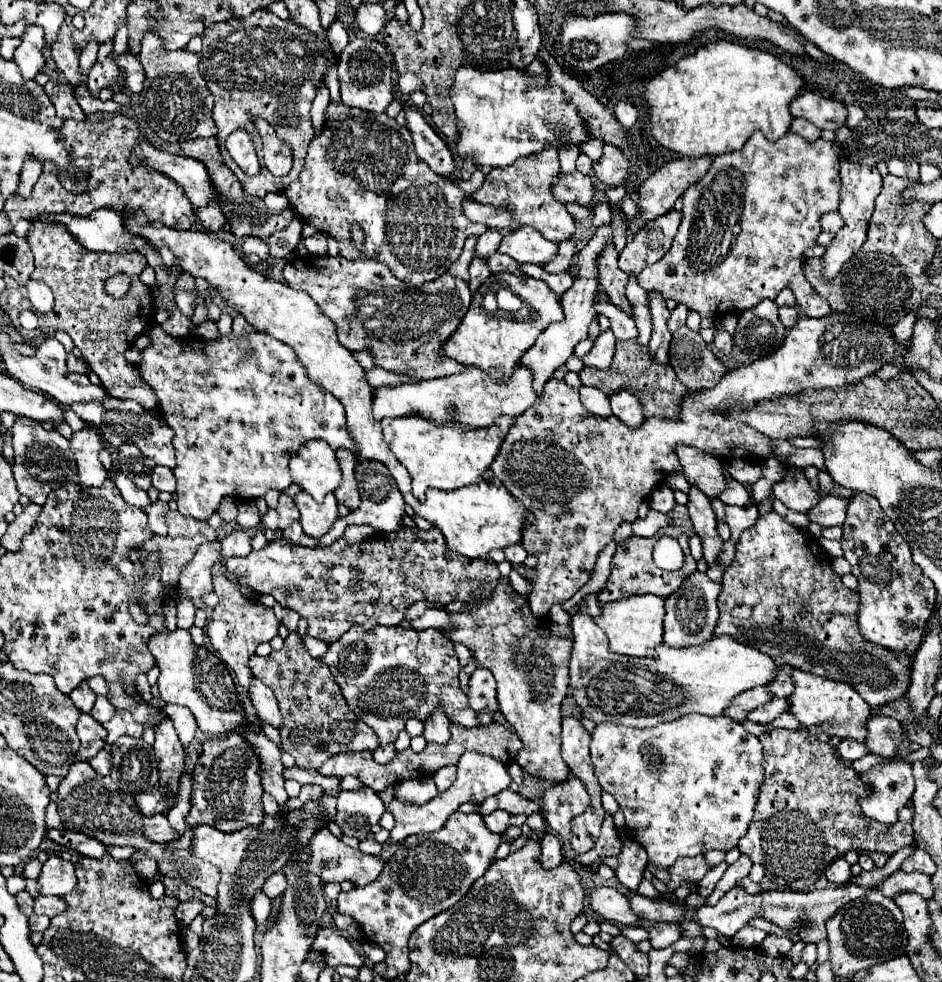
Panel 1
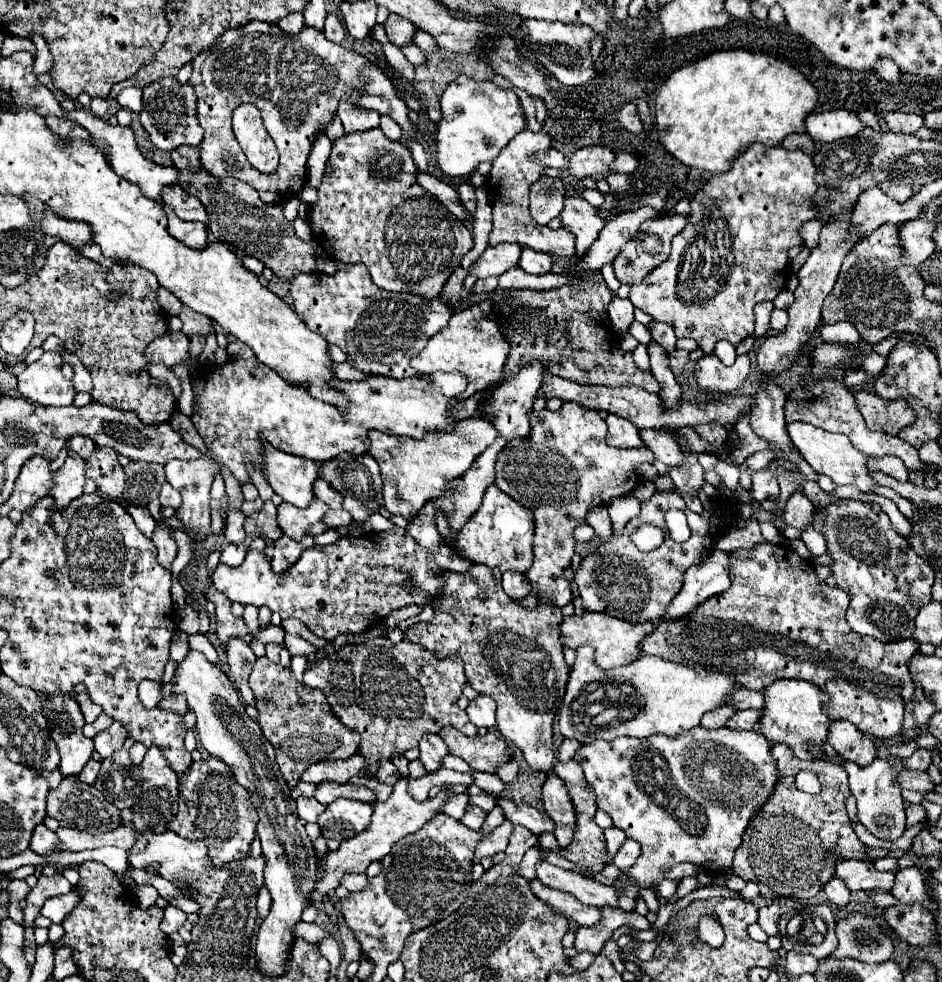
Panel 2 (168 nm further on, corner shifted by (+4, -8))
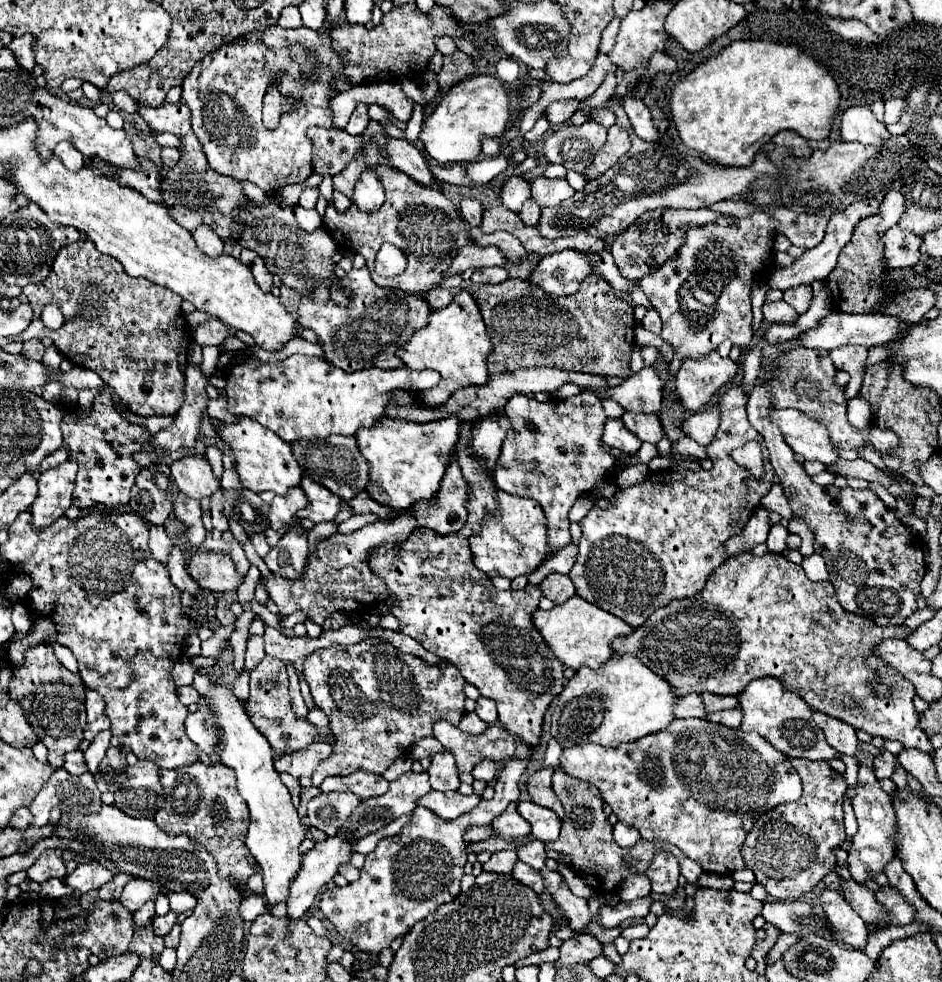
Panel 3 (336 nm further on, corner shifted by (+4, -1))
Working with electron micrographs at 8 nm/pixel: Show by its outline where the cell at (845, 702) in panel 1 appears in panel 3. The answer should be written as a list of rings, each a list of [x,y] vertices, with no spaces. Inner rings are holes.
[[[757,678],[753,680],[741,694],[739,694],[739,706],[743,710],[743,732],[757,732],[763,738],[767,738],[777,750],[781,750],[787,756],[793,758],[807,758],[807,760],[831,760],[839,756],[837,750],[833,750],[825,742],[825,734],[817,724],[813,722],[813,710],[805,700],[801,700],[799,694],[793,694],[793,690],[787,690],[781,680],[777,678]]]

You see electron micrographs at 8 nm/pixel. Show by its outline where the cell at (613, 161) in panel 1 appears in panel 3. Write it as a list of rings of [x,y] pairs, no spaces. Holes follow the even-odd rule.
[[[585,122],[581,126],[559,128],[545,140],[545,158],[559,162],[567,170],[583,174],[599,148],[607,140],[607,128],[599,122]]]

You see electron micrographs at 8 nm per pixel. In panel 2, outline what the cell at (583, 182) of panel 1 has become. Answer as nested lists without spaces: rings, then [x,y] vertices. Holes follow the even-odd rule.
[[[541,177],[533,183],[531,189],[531,205],[529,213],[537,225],[547,225],[553,217],[557,217],[563,209],[563,199],[569,195],[561,179]]]

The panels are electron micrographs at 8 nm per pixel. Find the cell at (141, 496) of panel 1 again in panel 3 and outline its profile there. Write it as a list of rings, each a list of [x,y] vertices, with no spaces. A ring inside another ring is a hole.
[[[151,524],[151,526],[149,526],[149,548],[151,548],[151,552],[153,552],[153,558],[157,558],[159,562],[165,564],[171,546],[173,546],[173,542],[171,542],[171,538],[167,536],[165,528]]]

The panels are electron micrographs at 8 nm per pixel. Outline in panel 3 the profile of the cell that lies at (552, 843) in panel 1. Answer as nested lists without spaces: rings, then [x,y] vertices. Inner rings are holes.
[[[503,850],[503,852],[495,852],[491,856],[491,860],[483,864],[483,870],[487,870],[487,872],[499,872],[499,874],[511,874],[515,864],[517,864],[517,852]]]

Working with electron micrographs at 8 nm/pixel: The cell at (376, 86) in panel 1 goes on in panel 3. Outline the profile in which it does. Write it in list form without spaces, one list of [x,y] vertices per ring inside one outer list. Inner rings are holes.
[[[357,104],[357,108],[353,110],[353,114],[351,114],[351,118],[349,118],[349,124],[347,124],[347,128],[345,128],[349,134],[353,134],[353,136],[363,134],[363,130],[365,130],[365,126],[367,126],[367,122],[369,122],[367,108],[369,108],[369,104]]]

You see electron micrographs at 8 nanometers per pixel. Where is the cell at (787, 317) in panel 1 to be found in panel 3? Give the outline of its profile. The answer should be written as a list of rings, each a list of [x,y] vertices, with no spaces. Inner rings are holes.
[[[779,300],[779,302],[771,302],[771,304],[763,304],[763,314],[765,314],[765,320],[769,320],[771,324],[781,324],[781,322],[787,322],[787,324],[793,324],[797,320],[797,312],[793,310],[793,306],[789,306],[787,302]]]

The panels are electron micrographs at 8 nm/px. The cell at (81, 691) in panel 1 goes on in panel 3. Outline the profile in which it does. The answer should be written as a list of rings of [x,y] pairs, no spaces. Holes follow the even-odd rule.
[[[86,688],[85,708],[87,722],[93,722],[97,716],[101,716],[101,714],[103,714],[103,710],[105,710],[105,702],[103,702],[103,698],[101,698],[97,692]]]

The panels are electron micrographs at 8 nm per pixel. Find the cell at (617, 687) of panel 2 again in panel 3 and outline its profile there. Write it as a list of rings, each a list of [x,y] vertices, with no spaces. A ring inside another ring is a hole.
[[[635,654],[613,656],[601,668],[589,670],[583,666],[565,684],[557,696],[557,714],[551,718],[551,736],[563,746],[595,742],[603,746],[617,746],[641,736],[665,730],[675,720],[675,706],[679,702],[673,686],[665,678],[653,674]]]

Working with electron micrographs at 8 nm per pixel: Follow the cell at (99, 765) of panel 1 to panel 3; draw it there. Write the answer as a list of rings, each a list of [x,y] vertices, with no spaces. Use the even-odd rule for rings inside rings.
[[[75,750],[75,752],[69,752],[65,754],[65,770],[69,770],[71,774],[85,774],[89,772],[89,768],[85,766],[85,760],[83,760],[83,752],[81,750]]]

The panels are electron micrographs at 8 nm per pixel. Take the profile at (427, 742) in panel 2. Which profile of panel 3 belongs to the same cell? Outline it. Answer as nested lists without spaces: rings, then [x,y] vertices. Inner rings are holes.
[[[449,750],[431,754],[431,766],[429,766],[429,782],[433,790],[457,790],[459,786],[459,770],[455,766],[453,754]]]

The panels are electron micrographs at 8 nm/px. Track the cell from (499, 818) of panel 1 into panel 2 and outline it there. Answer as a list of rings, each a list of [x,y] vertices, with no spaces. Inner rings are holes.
[[[467,805],[467,811],[465,811],[465,815],[463,815],[459,821],[461,821],[465,827],[469,827],[469,829],[479,831],[481,825],[483,825],[483,821],[485,821],[485,817],[487,817],[487,813],[485,813],[483,809],[473,807],[473,805]]]

